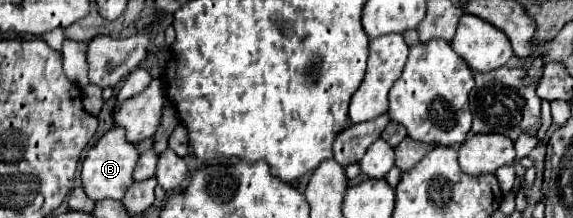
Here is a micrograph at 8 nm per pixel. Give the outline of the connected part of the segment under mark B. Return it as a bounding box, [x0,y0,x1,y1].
[82,126,138,200]

